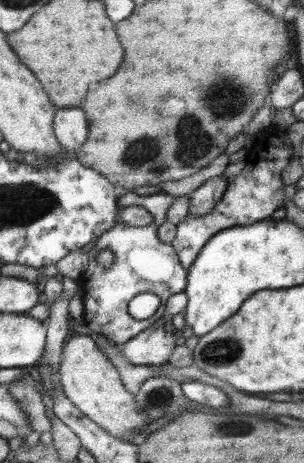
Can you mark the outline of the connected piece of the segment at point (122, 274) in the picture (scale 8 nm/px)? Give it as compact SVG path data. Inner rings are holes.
M127 191L119 192L121 207L147 208L152 221L143 227L117 223L115 227L100 235L95 246L88 252L87 269L76 281L79 281L83 303L81 320L93 332L103 335L115 343L125 343L153 326L157 319L161 319L165 313L167 299L185 289L185 277L188 277L188 269L181 265L173 246L157 237L157 231L166 221L165 215L174 198L173 195L163 192L149 195L138 195L135 192ZM106 249L110 249L115 256L109 268L100 267L96 260L97 254ZM141 293L155 293L161 298L161 305L157 313L146 320L133 319L127 311L129 301Z

